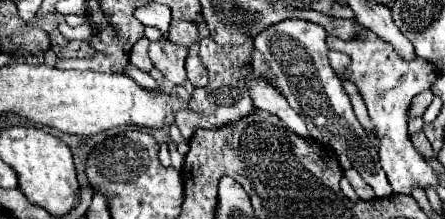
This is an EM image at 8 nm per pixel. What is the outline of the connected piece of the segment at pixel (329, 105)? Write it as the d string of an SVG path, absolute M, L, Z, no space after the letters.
M307 20L277 22L255 36L255 48L263 52L267 64L275 74L277 88L287 98L289 106L307 122L311 138L333 148L335 154L347 154L349 160L353 160L353 168L373 188L377 198L391 196L391 186L385 172L381 170L377 148L363 126L357 122L349 96L343 90L343 82L329 66L325 30Z

